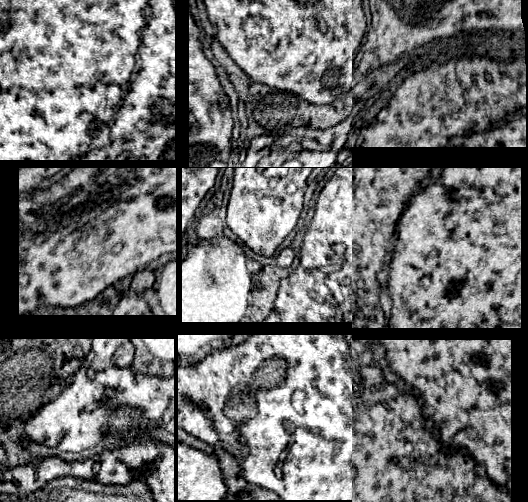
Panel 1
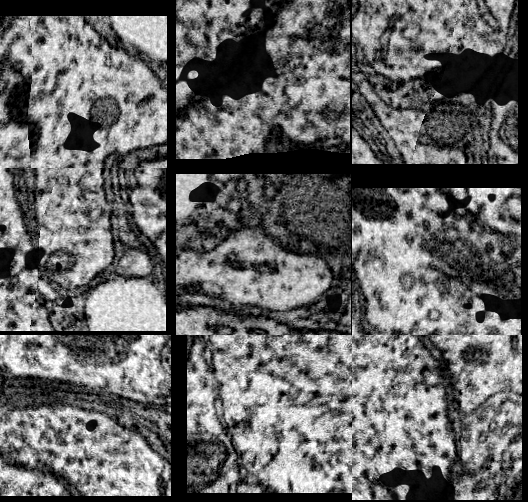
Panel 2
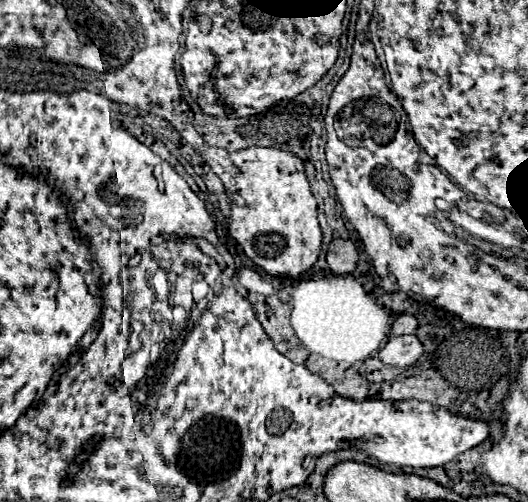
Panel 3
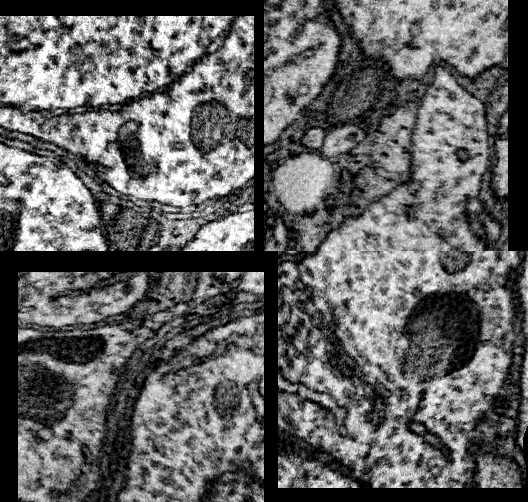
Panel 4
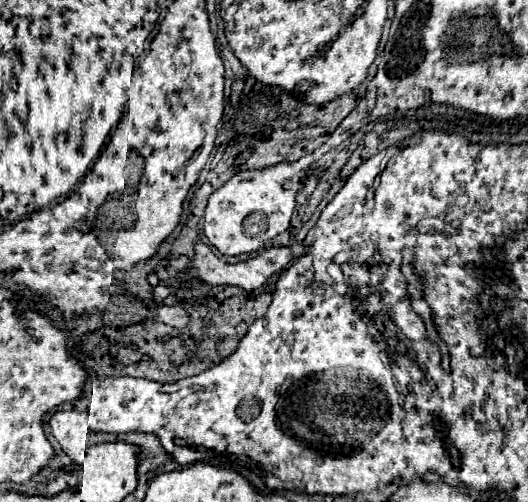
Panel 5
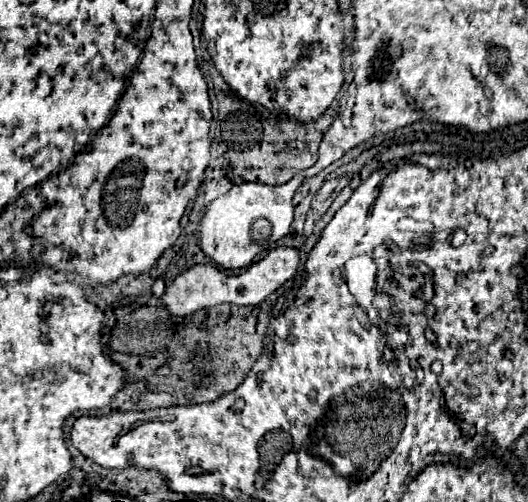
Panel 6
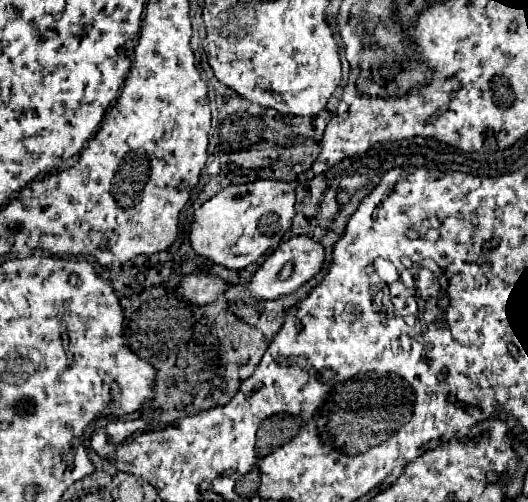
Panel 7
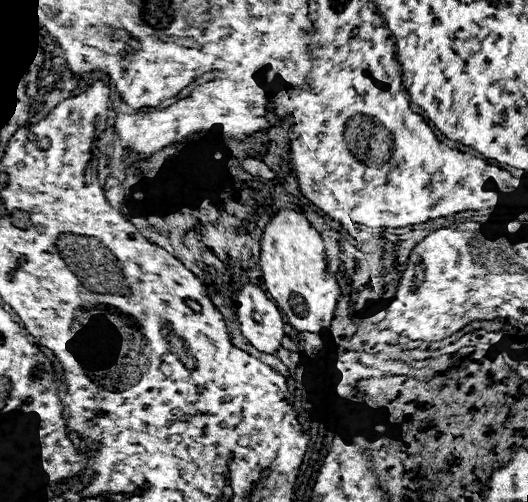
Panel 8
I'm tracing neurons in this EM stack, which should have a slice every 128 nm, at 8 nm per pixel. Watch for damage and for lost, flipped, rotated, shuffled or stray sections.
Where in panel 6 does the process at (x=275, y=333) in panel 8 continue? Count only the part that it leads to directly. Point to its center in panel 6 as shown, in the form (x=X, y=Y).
(x=202, y=286)

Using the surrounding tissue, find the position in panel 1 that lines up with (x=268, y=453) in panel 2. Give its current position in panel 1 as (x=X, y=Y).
(x=82, y=112)

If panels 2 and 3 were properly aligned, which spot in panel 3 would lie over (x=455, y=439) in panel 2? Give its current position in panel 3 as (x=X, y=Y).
(x=113, y=274)

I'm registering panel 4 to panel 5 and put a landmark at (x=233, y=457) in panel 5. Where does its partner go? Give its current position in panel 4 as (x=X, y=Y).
(x=516, y=262)

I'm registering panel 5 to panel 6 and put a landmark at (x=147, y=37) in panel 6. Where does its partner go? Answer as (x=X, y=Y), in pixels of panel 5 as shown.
(x=161, y=13)

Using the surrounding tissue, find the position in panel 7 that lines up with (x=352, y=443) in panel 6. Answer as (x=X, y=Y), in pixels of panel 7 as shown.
(x=343, y=425)

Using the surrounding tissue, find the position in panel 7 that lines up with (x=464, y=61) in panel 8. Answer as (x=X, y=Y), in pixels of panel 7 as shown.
(x=64, y=72)

